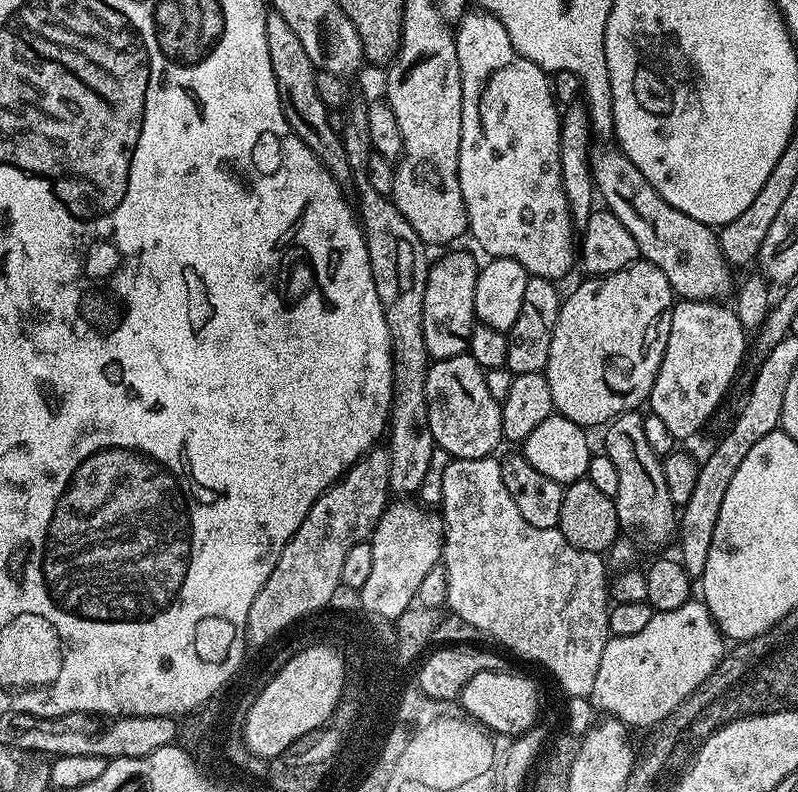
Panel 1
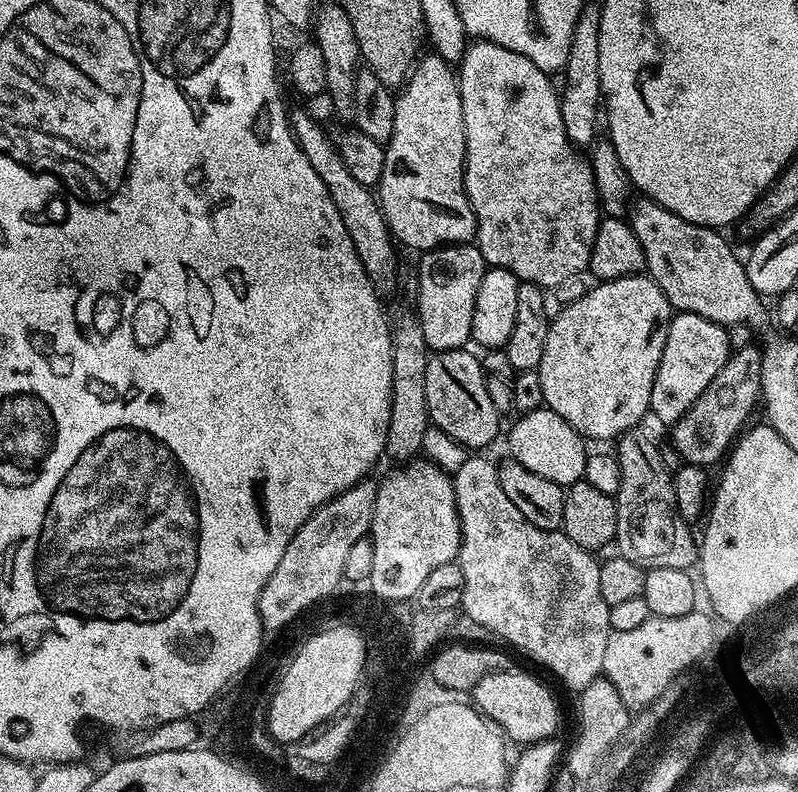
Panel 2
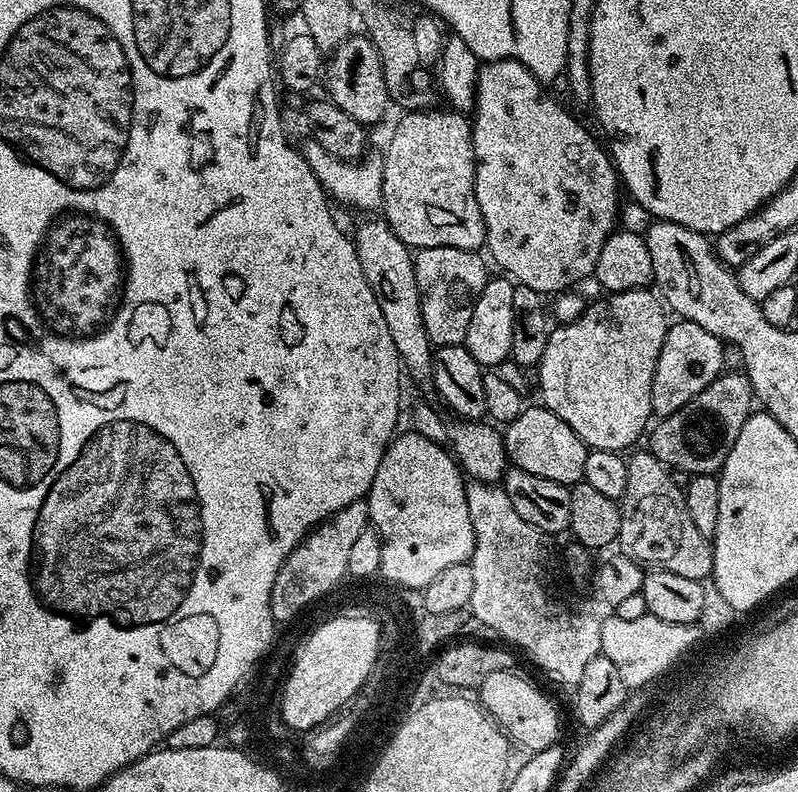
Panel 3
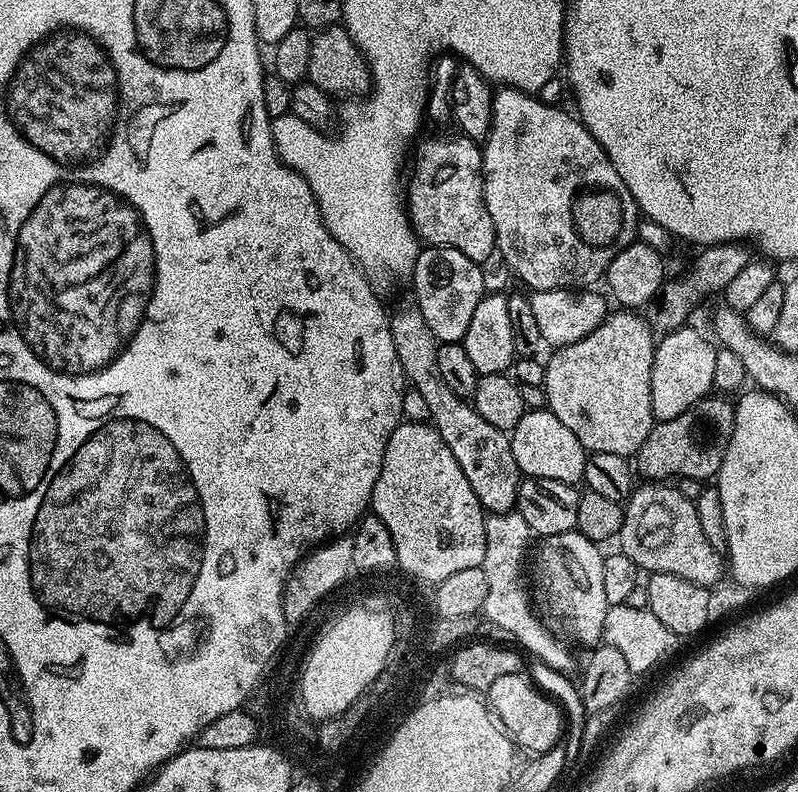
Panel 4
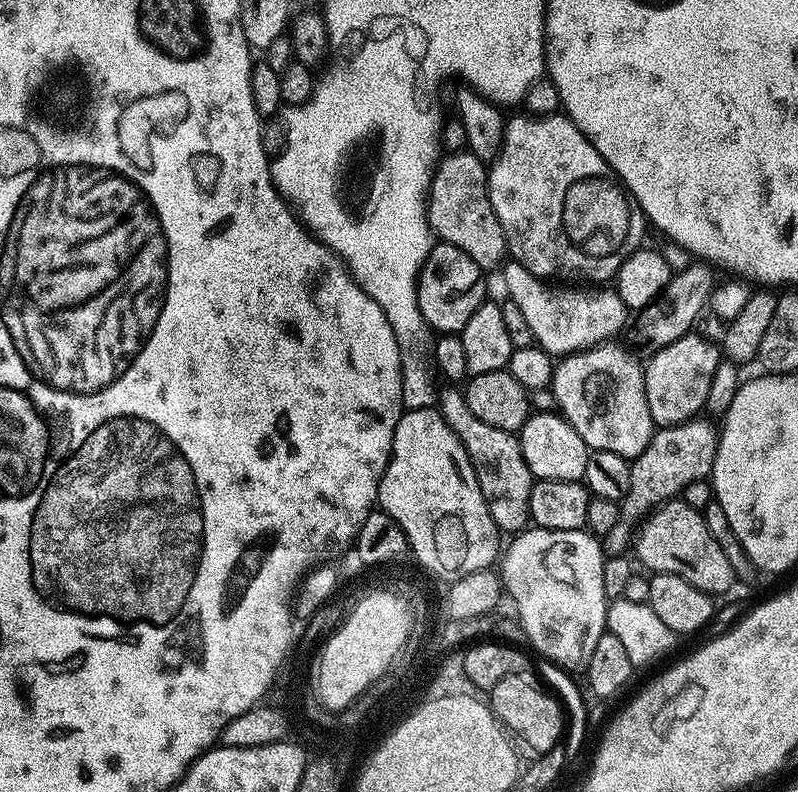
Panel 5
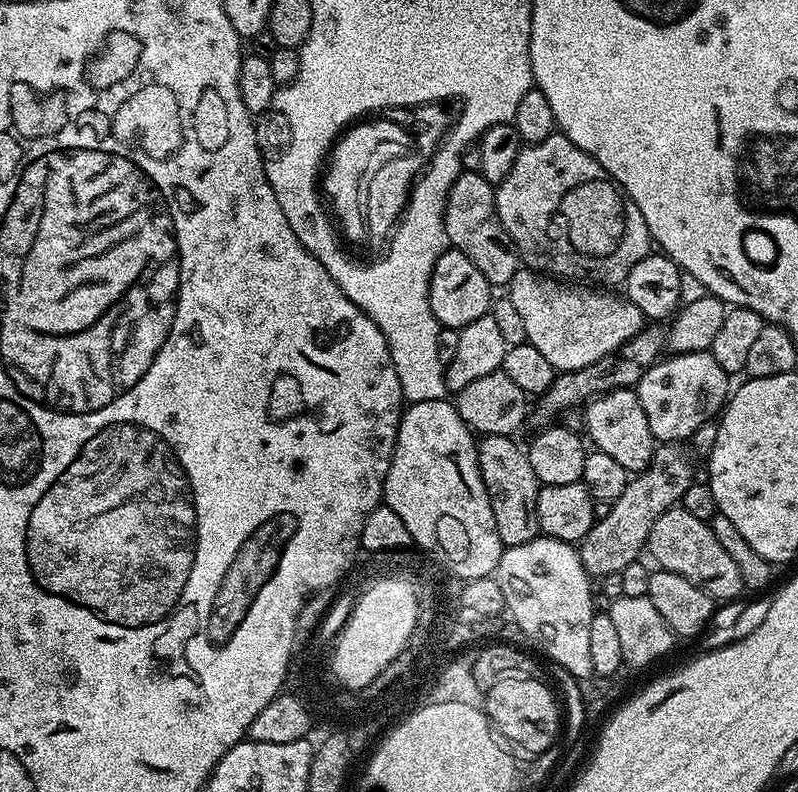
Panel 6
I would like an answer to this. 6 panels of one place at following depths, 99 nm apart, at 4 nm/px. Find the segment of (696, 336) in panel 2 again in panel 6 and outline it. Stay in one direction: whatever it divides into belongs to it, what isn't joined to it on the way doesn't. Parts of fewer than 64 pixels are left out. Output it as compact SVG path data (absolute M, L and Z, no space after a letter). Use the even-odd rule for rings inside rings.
M709 351L691 352L681 356L672 354L667 358L647 368L634 391L638 402L642 402L642 410L646 410L646 422L650 422L653 438L658 442L684 442L691 438L703 423L719 417L730 395L730 376L724 372Z

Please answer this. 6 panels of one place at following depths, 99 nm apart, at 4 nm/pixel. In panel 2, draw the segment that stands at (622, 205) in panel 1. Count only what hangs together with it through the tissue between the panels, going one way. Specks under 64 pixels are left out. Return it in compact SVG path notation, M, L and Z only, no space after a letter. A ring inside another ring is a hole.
M640 198L633 206L630 223L638 242L642 242L647 275L659 284L676 312L693 312L710 322L725 326L736 323L758 326L763 322L765 301L750 286L750 278L744 269L745 261L732 253L731 246L720 237L721 233L717 229L686 222L686 218L678 218L678 214L647 198Z

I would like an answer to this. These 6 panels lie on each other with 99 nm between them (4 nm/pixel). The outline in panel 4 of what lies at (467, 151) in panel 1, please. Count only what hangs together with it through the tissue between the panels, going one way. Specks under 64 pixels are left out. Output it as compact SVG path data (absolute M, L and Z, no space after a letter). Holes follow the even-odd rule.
M501 87L492 97L492 125L487 140L483 141L484 154L484 201L486 210L490 210L490 218L496 231L496 252L508 263L508 268L526 284L530 290L554 290L555 288L583 289L592 286L596 279L607 273L610 262L628 244L637 239L638 209L636 200L626 190L626 182L618 178L618 170L605 154L604 147L588 133L588 129L580 123L571 111L563 112L556 104L546 104L531 92L523 92L517 88Z

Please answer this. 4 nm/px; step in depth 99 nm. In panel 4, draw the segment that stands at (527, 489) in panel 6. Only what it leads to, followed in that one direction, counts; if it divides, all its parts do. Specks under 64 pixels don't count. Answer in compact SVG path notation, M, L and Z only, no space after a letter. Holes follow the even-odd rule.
M415 306L400 308L396 313L393 311L390 319L394 350L398 350L404 379L411 389L426 401L428 420L442 438L442 442L450 446L450 454L458 458L458 466L462 466L462 474L466 474L470 490L474 490L485 513L513 511L522 473L518 462L514 462L514 450L509 433L498 430L498 426L490 426L490 422L483 420L482 414L478 414L465 397L454 394L454 390L446 386L442 374L438 371L436 335L432 333L430 326L426 326L426 318L422 318L422 314Z

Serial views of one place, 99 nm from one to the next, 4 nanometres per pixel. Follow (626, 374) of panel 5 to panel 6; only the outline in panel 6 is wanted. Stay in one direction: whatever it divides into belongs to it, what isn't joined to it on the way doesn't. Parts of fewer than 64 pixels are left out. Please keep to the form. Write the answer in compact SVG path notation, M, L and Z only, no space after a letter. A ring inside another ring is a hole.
M615 388L612 392L603 392L594 400L588 401L584 412L584 428L588 431L587 439L592 439L591 447L602 454L610 454L614 462L619 462L629 474L635 474L648 467L652 460L652 455L656 453L658 441L653 438L650 430L650 422L646 422L646 410L642 410L642 402L638 402L635 391L630 388Z

